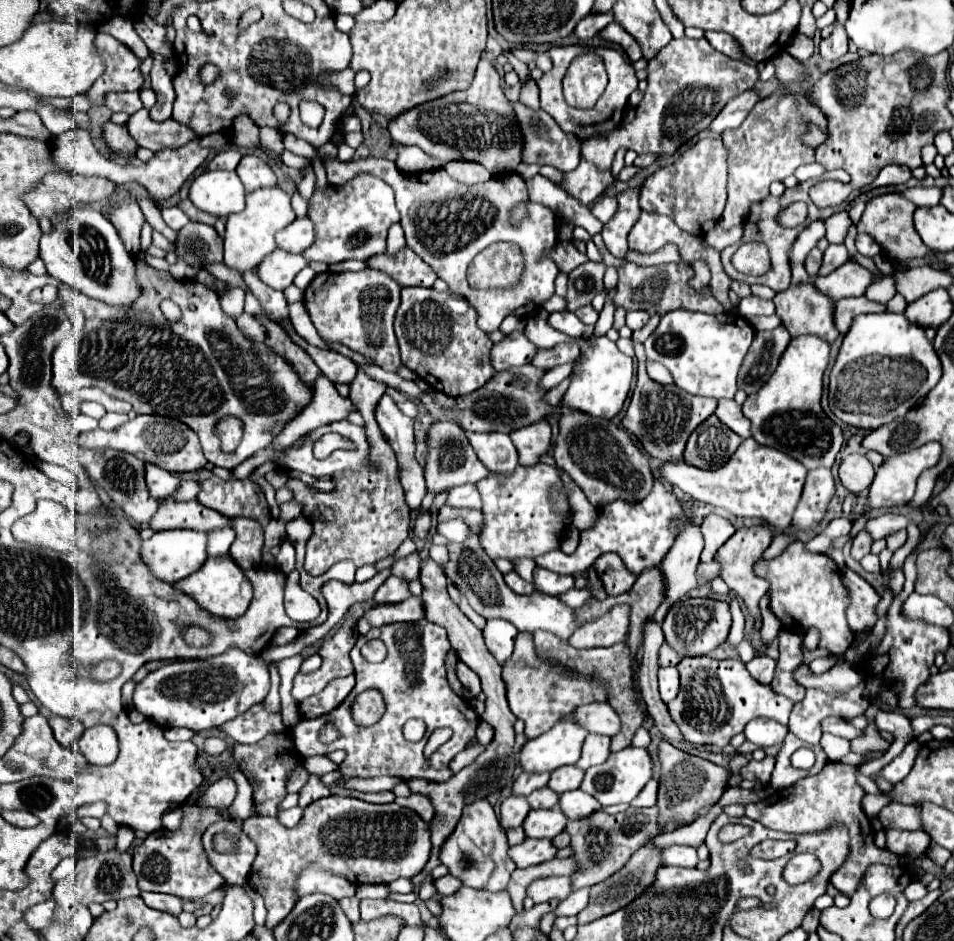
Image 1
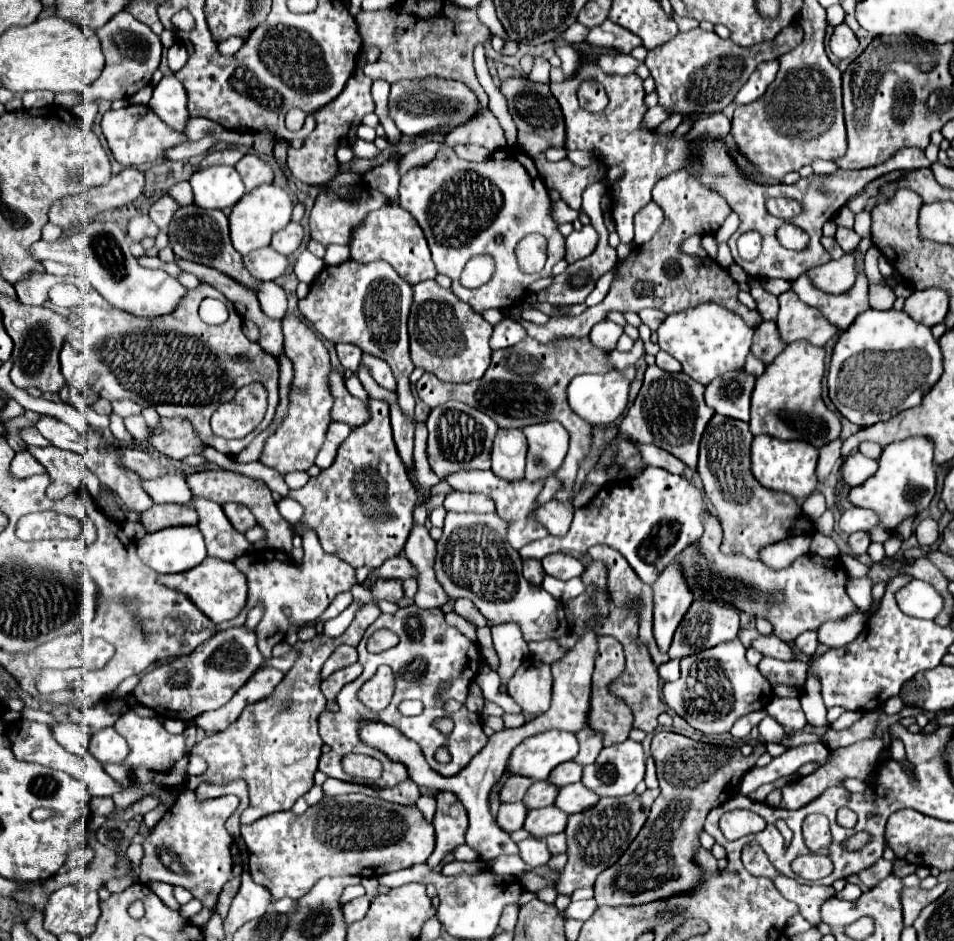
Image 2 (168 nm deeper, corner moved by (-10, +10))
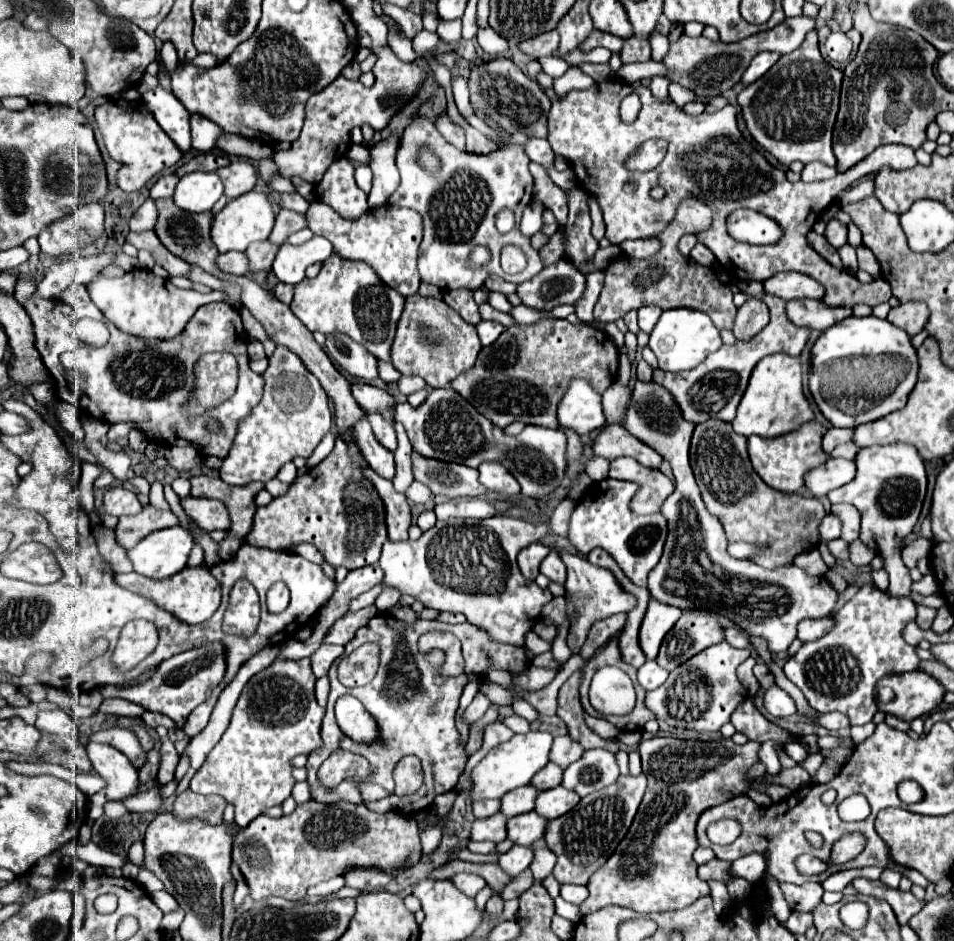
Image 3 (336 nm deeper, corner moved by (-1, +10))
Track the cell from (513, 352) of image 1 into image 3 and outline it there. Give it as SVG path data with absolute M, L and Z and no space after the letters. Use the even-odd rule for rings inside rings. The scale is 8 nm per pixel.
M480 321L476 325L476 329L478 329L478 337L480 337L484 347L494 343L502 335L502 331L504 331L504 327L500 323L496 323L496 321Z

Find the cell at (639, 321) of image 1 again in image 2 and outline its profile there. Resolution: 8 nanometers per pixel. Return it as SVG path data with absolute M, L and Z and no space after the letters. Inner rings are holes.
M643 309L643 311L639 311L639 317L651 331L657 331L667 315L663 311L659 311L659 309Z

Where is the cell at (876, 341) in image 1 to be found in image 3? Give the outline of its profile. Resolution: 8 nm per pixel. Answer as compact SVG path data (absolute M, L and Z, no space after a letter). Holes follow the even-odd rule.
M852 315L826 329L814 343L808 387L822 415L834 427L854 429L902 409L918 381L918 371L918 353L904 329L874 315Z

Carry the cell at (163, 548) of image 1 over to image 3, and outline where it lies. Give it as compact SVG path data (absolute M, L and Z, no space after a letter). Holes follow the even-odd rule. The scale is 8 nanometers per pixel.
M168 527L144 537L128 551L128 559L136 573L152 579L166 579L186 567L192 547L192 535L186 529Z

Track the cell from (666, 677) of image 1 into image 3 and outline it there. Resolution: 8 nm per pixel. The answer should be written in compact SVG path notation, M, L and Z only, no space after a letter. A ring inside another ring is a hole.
M646 661L640 669L638 669L638 681L646 691L658 689L664 681L668 679L666 669L662 669L656 661Z

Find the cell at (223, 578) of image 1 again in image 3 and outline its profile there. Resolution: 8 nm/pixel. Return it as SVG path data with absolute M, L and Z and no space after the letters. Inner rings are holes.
M202 565L200 567L186 567L170 579L148 579L148 577L142 577L132 571L132 573L124 573L124 575L116 575L116 581L124 589L130 589L130 591L154 601L158 607L170 611L174 617L178 617L180 621L190 623L190 625L208 621L216 613L216 609L220 607L220 601L222 601L220 583L212 577L210 569L206 569Z

